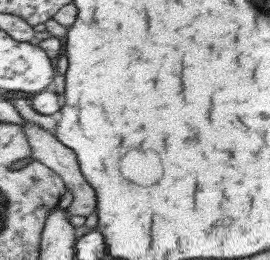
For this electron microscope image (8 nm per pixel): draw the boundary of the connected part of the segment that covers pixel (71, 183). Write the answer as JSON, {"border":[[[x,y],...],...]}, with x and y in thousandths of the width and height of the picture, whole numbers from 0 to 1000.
{"border":[[[96,465],[85,477],[96,523],[107,531],[111,562],[122,565],[122,592],[133,608],[170,627],[200,662],[211,662],[248,708],[256,738],[267,746],[270,769],[248,812],[267,827],[322,835],[359,808],[356,754],[359,738],[330,704],[300,650],[300,627],[289,596],[256,562],[244,562],[200,512],[163,500],[141,477]]]}

